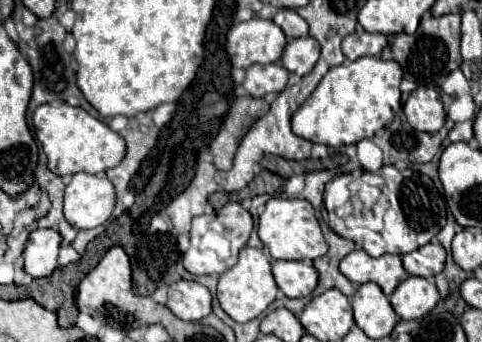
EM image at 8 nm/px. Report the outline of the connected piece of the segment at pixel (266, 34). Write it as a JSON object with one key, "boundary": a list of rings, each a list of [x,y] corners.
{"boundary":[[[260,17],[232,24],[226,39],[226,51],[232,67],[238,69],[248,69],[254,63],[280,61],[286,45],[282,29],[274,21]]]}

